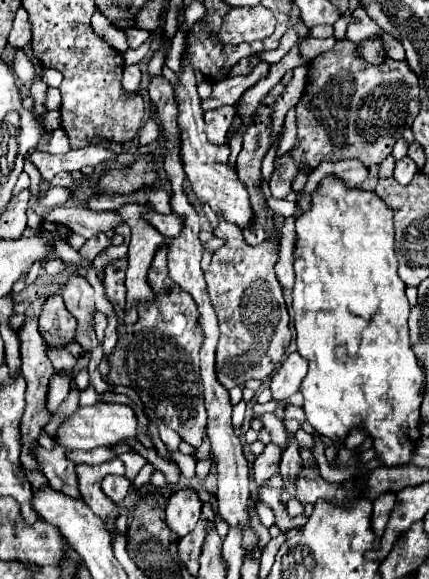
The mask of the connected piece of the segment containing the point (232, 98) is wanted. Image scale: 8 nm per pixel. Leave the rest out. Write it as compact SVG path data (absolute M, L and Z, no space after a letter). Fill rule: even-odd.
M262 61L248 75L238 75L238 77L228 75L226 79L214 83L212 97L204 99L202 107L204 109L216 109L216 107L222 107L222 105L236 105L246 89L250 89L252 85L256 85L260 79L268 77L270 67L272 67L270 63Z

